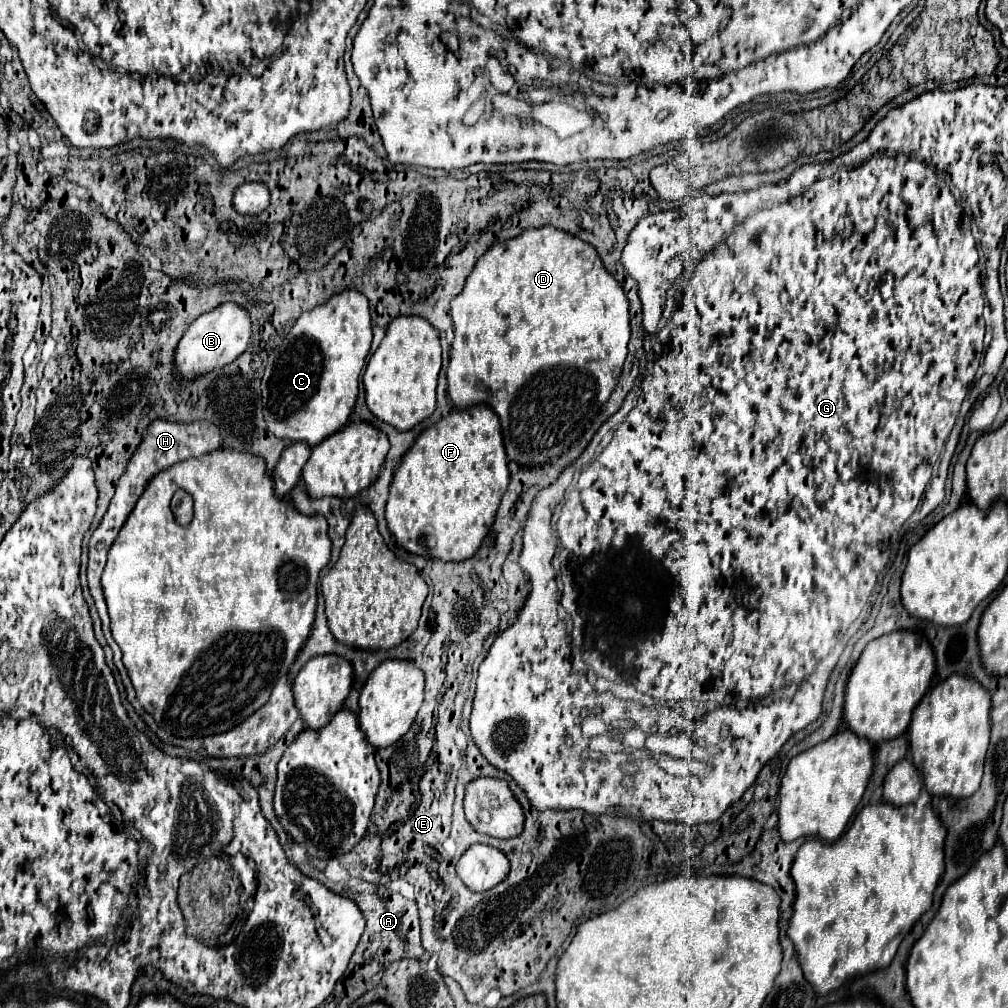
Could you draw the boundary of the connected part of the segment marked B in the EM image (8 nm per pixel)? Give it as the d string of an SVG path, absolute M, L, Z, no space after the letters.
M221 303L219 307L203 313L199 319L195 319L189 325L181 343L177 345L175 369L185 377L199 377L215 369L221 369L223 365L229 365L247 351L251 343L251 331L253 331L251 315L243 305Z

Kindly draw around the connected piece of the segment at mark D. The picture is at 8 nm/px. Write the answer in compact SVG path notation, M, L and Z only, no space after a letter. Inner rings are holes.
M539 227L539 229L525 229L519 237L515 237L515 239L509 239L509 241L505 241L505 243L497 243L497 245L493 245L493 247L489 247L487 249L487 253L477 261L477 265L473 267L473 271L471 271L471 275L465 279L465 287L463 287L463 291L451 301L451 317L453 317L453 325L455 325L455 339L453 339L453 343L451 343L451 361L449 361L449 367L447 367L447 381L449 381L449 397L451 397L451 401L453 401L453 405L457 407L457 409L465 409L465 407L471 407L471 405L475 405L475 403L487 403L487 405L491 405L493 409L495 409L495 413L499 415L499 419L501 419L501 429L503 429L503 443L505 443L505 451L507 451L507 457L509 457L509 461L515 461L515 463L519 463L519 465L541 465L541 463L545 463L545 461L549 461L549 459L555 459L555 457L559 457L563 451L567 451L569 449L569 445L571 443L575 443L577 439L579 439L579 435L585 431L585 427L591 423L591 419L599 413L599 409L605 405L605 401L609 399L609 395L611 395L611 391L615 389L615 385L617 385L617 379L619 379L619 375L621 375L621 369L623 369L623 361L625 361L625 357L627 357L627 343L629 343L629 335L631 335L631 329L629 329L629 301L627 301L627 297L625 297L625 293L623 293L623 289L621 289L621 285L607 273L607 269L603 267L603 263L601 263L601 259L599 259L599 255L597 255L597 251L589 245L589 243L585 243L585 241L581 241L581 239L577 239L575 235L569 235L569 233L565 233L565 231L561 231L561 229L555 229L555 227ZM497 391L501 391L501 397L505 397L505 399L495 399L495 393Z

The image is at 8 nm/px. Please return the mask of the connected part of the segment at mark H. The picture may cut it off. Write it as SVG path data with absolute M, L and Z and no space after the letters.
M155 419L149 423L149 427L145 429L145 435L139 443L139 447L135 449L133 457L129 459L127 463L127 469L125 473L119 477L117 481L117 487L115 487L115 495L109 503L109 509L107 513L103 515L103 521L101 525L93 531L91 535L91 541L89 541L89 563L87 563L87 581L89 581L89 591L91 591L91 597L97 605L97 611L99 611L99 617L103 621L103 633L105 633L105 639L109 643L109 647L113 649L113 661L117 665L117 669L121 671L121 677L123 681L127 681L127 673L125 673L125 667L121 663L121 651L117 647L117 643L113 641L111 637L111 629L109 629L109 615L107 615L107 607L105 607L105 599L103 599L103 591L101 591L101 573L103 573L103 567L105 567L105 561L107 561L107 551L111 547L111 543L115 541L119 529L123 527L123 523L127 521L129 513L133 511L141 491L145 489L147 481L157 475L159 471L179 463L179 461L185 461L185 459L191 459L191 457L201 457L205 453L211 453L215 449L221 447L221 435L219 435L219 429L209 423L209 421L191 421L191 423L177 423L177 421L167 421L167 419Z

